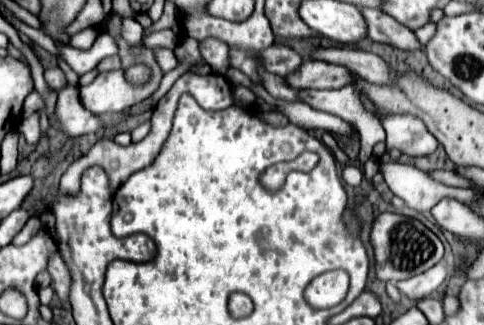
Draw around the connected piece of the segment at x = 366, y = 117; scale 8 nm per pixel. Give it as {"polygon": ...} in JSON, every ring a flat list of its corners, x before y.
{"polygon":[[352,85,335,90,301,90,301,100,313,108,341,116,359,130,361,162,367,162,373,146,385,140,385,130,379,116,365,108,361,94]]}

